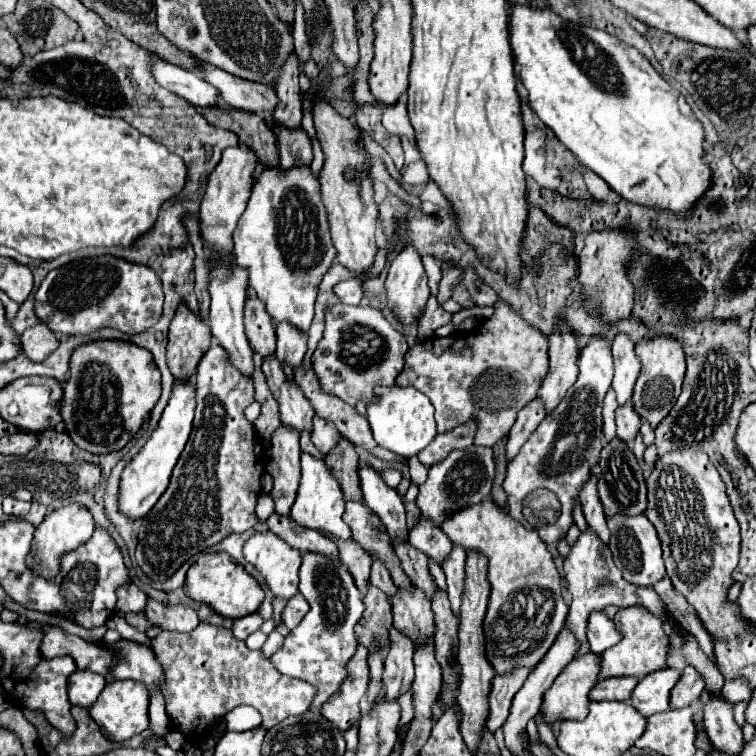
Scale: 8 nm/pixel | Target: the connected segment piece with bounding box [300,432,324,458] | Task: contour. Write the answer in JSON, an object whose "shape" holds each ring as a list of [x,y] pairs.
{"shape":[[[308,432],[300,433],[300,448],[304,453],[311,454],[317,458],[323,458],[324,455],[318,451],[310,439],[310,434]]]}

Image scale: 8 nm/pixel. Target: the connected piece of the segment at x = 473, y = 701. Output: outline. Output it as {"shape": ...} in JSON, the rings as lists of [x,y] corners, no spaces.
{"shape":[[[479,554],[467,556],[467,578],[465,578],[465,592],[463,592],[463,606],[459,618],[459,654],[457,662],[461,666],[461,684],[457,694],[457,704],[461,708],[461,734],[471,752],[477,750],[477,742],[487,718],[487,694],[491,690],[491,680],[495,670],[485,658],[485,640],[483,640],[483,618],[489,600],[489,582],[487,582],[487,560]]]}

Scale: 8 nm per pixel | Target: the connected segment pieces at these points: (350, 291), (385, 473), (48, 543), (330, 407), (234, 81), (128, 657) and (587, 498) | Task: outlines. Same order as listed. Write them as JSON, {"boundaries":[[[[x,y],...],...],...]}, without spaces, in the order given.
{"boundaries":[[[[349,278],[345,282],[335,284],[333,292],[343,304],[349,304],[349,306],[357,306],[363,298],[363,286],[361,286],[359,278]]],[[[385,468],[379,472],[383,482],[389,486],[389,488],[397,488],[397,484],[401,482],[401,472],[399,470],[393,470],[393,468]]],[[[71,504],[71,506],[63,506],[55,512],[47,514],[45,520],[35,530],[33,544],[31,544],[31,558],[33,560],[27,562],[27,568],[31,568],[37,576],[53,580],[59,574],[59,564],[61,564],[63,556],[67,552],[79,548],[79,544],[85,544],[93,536],[93,530],[95,530],[93,518],[83,506]]],[[[299,366],[299,368],[295,370],[295,382],[299,384],[299,388],[303,390],[303,394],[305,394],[307,400],[311,402],[313,410],[317,412],[317,416],[323,416],[323,420],[331,420],[331,422],[335,424],[335,428],[339,430],[339,434],[341,434],[341,436],[347,436],[347,440],[351,440],[351,444],[355,444],[357,448],[363,448],[363,450],[371,452],[373,456],[377,456],[377,458],[381,458],[381,460],[385,460],[385,462],[407,462],[407,458],[395,456],[395,452],[385,450],[385,448],[379,448],[379,446],[375,444],[375,440],[373,440],[373,436],[371,436],[371,428],[369,428],[369,424],[367,424],[367,418],[359,416],[353,406],[341,402],[339,398],[335,398],[335,396],[331,396],[331,394],[321,392],[319,382],[317,382],[317,378],[315,378],[315,372],[313,372],[311,368],[305,370],[305,368]]],[[[203,64],[199,72],[203,80],[213,84],[221,92],[221,100],[227,102],[231,108],[259,114],[259,112],[273,112],[279,104],[273,86],[231,76],[229,72],[219,70],[211,64]]],[[[127,640],[111,644],[111,648],[125,658],[117,668],[113,668],[113,676],[117,676],[117,680],[143,682],[149,694],[153,694],[157,686],[163,686],[161,664],[155,660],[155,654],[149,648]]],[[[591,476],[591,480],[583,486],[581,496],[579,496],[581,510],[583,510],[583,516],[587,520],[587,526],[595,528],[595,534],[599,534],[603,544],[609,544],[609,528],[607,528],[607,520],[603,514],[603,506],[601,506],[599,496],[597,496],[595,482],[597,482],[597,478]]]]}

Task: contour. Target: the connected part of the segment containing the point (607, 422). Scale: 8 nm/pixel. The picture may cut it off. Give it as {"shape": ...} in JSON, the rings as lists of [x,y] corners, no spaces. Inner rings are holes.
{"shape":[[[609,390],[609,394],[605,396],[605,406],[603,406],[603,434],[605,434],[605,442],[615,438],[615,408],[617,408],[617,400],[615,400],[613,390]]]}

